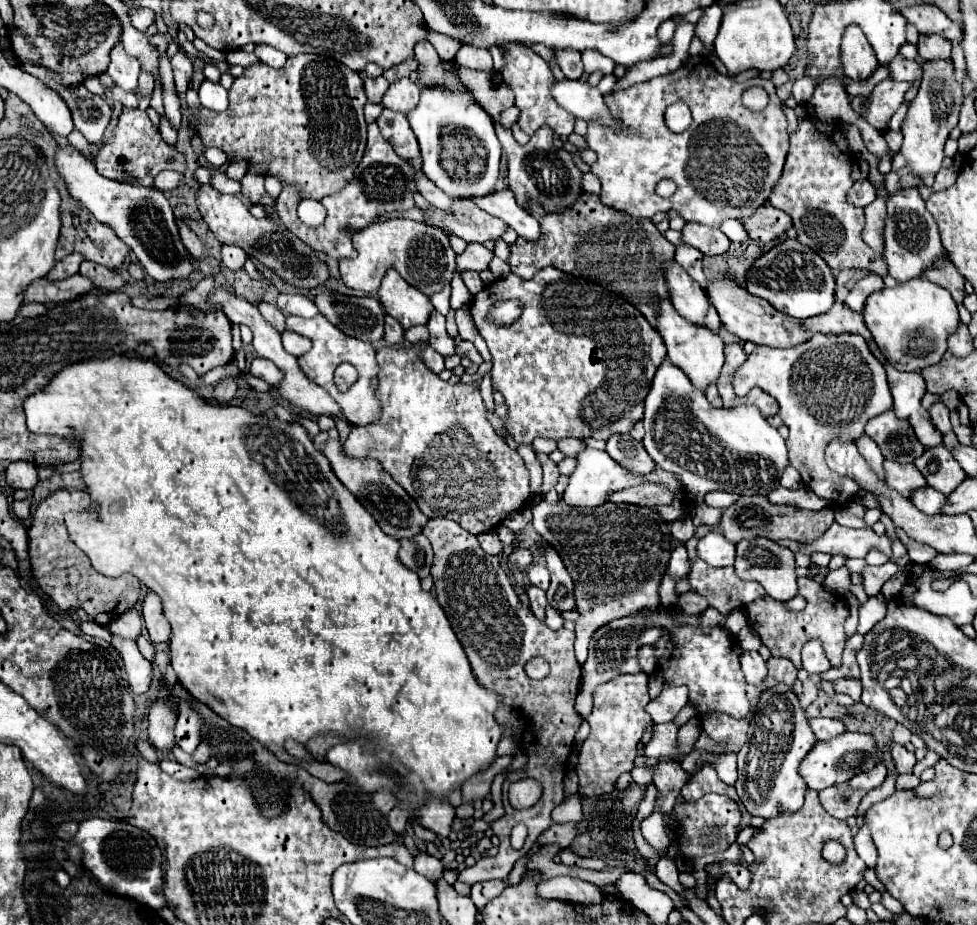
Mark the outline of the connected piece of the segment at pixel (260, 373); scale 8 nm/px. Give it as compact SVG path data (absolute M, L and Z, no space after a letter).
M262 357L254 359L252 365L250 365L250 373L254 377L260 377L264 381L268 381L270 385L278 385L282 381L282 369L276 367L272 361L266 361Z

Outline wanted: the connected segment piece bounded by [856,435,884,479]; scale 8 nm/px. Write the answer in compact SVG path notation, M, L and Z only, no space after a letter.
M862 435L862 437L856 439L856 447L858 447L860 455L866 459L866 463L870 465L870 469L872 469L880 479L884 479L884 473L882 473L884 457L882 457L878 445L876 445L868 435Z

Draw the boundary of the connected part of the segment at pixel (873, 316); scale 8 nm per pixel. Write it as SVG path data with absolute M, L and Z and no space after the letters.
M922 277L874 291L866 299L862 315L878 349L898 371L922 371L924 367L940 363L946 353L946 339L960 323L952 295Z

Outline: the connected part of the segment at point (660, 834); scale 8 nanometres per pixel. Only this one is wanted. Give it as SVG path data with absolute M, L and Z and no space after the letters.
M654 811L648 819L642 821L642 835L646 837L646 841L660 851L660 855L666 855L668 847L670 847L670 837L666 833L666 827L662 823L662 815L658 811Z

